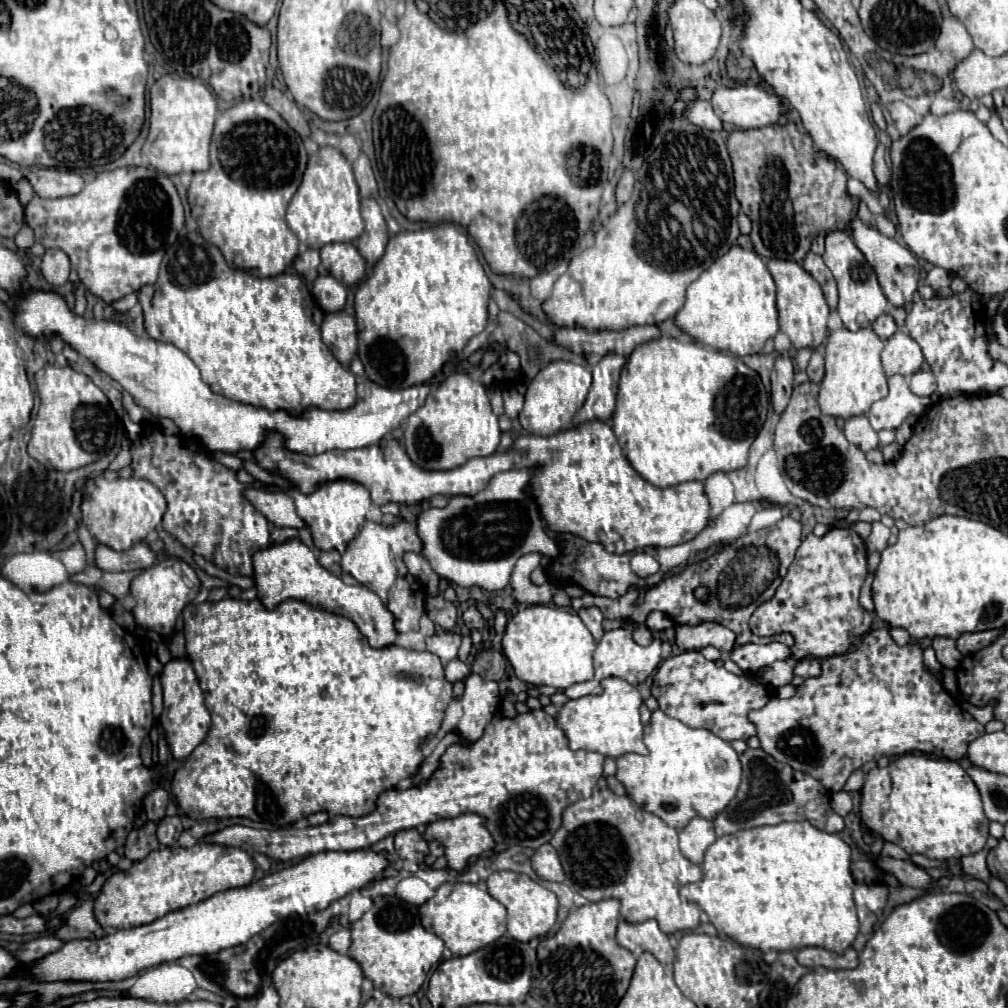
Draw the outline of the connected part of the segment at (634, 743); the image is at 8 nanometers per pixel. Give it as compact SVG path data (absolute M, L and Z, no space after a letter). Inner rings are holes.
M608 677L602 683L602 695L586 695L574 701L568 701L560 707L556 723L564 731L572 751L586 749L596 751L606 757L620 757L626 753L646 755L648 749L642 743L642 721L640 721L640 691L624 679Z

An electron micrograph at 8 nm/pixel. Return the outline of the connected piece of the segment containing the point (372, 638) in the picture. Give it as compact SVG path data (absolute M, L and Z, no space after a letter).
M290 539L288 543L272 545L272 549L268 551L258 551L254 555L254 581L258 589L258 599L268 609L274 609L284 599L300 599L310 603L312 607L352 619L374 649L390 647L396 643L398 637L398 631L394 627L396 619L386 607L386 603L370 587L348 585L340 577L326 571L318 563L316 555L300 539Z

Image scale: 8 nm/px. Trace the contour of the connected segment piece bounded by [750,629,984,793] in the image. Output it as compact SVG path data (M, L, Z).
M872 629L864 635L858 649L844 655L826 657L818 677L804 679L798 693L790 699L772 697L762 709L752 711L750 721L756 725L760 747L776 761L804 771L820 781L828 791L842 791L848 777L868 761L878 761L884 755L904 755L920 751L940 759L960 761L968 753L968 745L984 735L980 725L966 709L962 709L930 675L922 663L920 645L896 645L888 629Z

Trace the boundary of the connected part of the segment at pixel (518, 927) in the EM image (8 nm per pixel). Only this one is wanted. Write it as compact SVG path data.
M496 871L486 881L488 893L508 909L508 935L528 943L534 937L544 937L556 923L558 899L544 885L532 881L528 875L514 871Z

